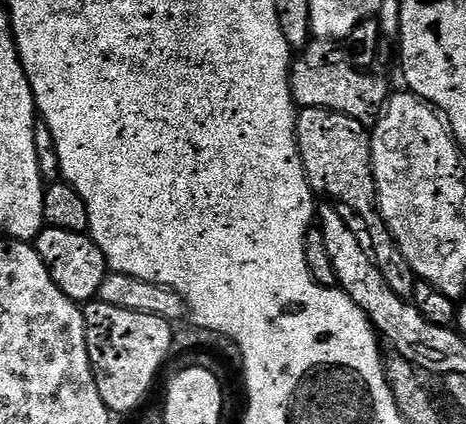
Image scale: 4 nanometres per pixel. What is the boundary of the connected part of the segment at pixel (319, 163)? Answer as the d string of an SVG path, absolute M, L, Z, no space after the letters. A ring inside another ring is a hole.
M303 107L297 113L297 148L309 186L318 196L326 195L329 198L326 200L340 205L346 212L354 211L357 214L358 221L365 226L365 235L363 231L357 237L359 245L363 245L367 257L371 257L379 273L383 273L383 281L391 285L391 293L395 293L400 299L412 300L413 290L419 280L407 257L403 257L399 245L393 240L381 209L377 206L370 128L338 111Z

